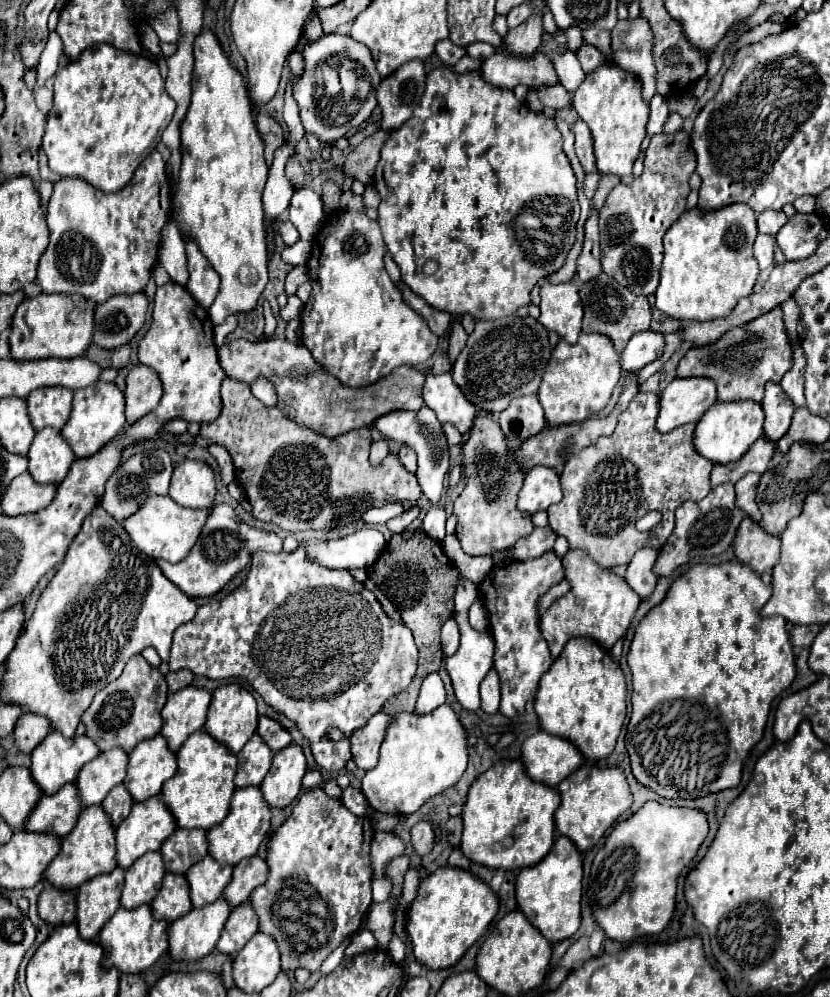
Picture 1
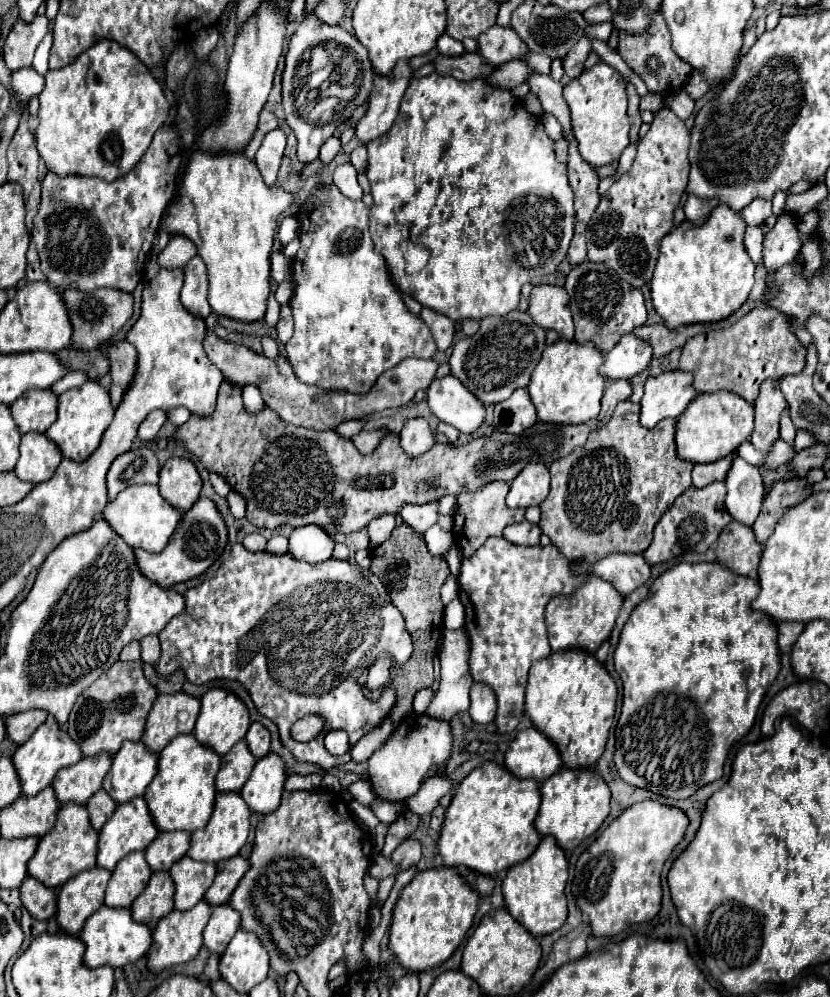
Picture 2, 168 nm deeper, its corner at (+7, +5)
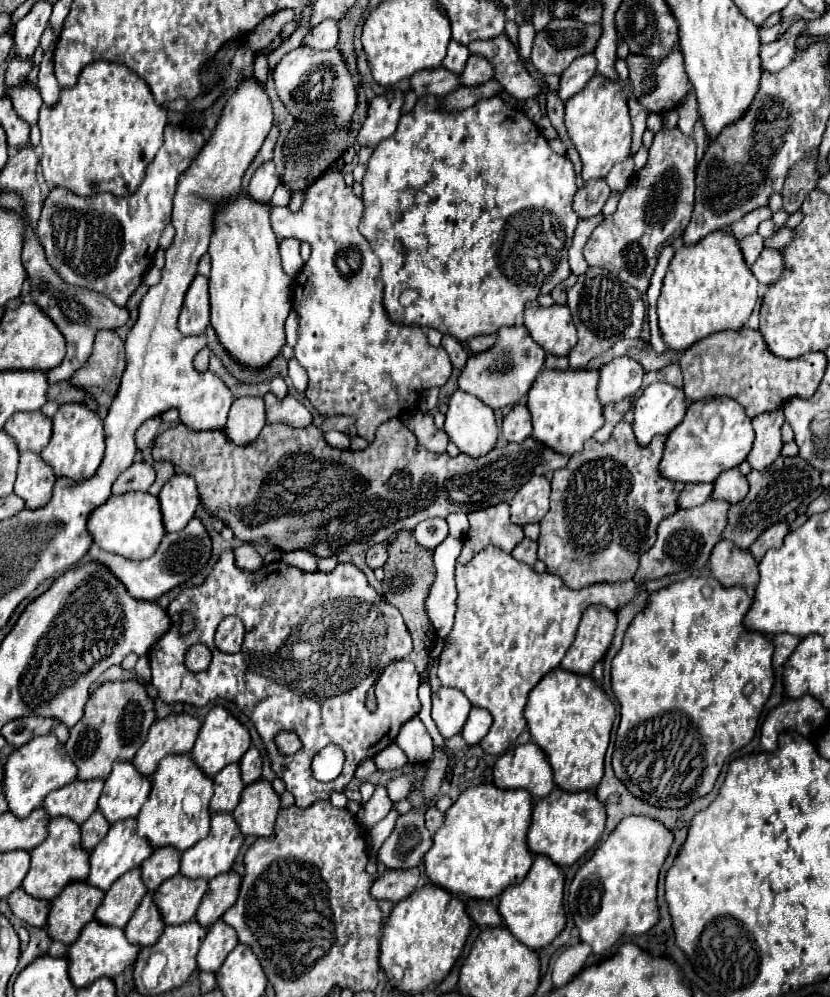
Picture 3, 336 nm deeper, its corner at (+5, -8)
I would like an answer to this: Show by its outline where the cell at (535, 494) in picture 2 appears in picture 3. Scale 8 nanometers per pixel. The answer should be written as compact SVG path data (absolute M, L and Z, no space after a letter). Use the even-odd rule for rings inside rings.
M533 476L521 486L511 502L513 524L525 526L529 522L539 522L549 512L549 482L545 476Z

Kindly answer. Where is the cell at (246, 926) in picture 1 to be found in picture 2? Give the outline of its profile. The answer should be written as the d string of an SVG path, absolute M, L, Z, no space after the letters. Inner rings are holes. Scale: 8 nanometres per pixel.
M229 905L213 907L213 915L203 931L203 943L211 953L221 955L229 945L229 939L239 931L241 915Z

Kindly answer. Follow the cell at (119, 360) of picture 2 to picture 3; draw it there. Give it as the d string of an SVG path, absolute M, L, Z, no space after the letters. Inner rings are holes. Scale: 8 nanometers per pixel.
M99 330L89 360L69 378L69 382L87 390L99 406L109 406L117 392L123 368L123 340L115 330Z

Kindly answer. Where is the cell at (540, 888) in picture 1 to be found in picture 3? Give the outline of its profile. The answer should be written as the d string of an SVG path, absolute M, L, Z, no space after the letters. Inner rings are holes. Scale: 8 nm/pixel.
M535 856L533 866L525 876L525 880L521 884L515 884L513 888L507 888L499 896L499 914L503 916L505 926L525 946L539 950L551 944L553 938L565 928L563 886L565 886L565 878L561 870L547 856Z

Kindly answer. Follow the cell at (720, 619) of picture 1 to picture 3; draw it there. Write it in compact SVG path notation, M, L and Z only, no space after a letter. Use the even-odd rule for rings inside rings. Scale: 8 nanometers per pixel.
M699 576L699 578L687 578L683 582L675 582L667 588L661 588L649 596L649 602L645 610L641 610L633 622L629 624L625 636L623 636L623 646L617 652L617 656L611 662L611 688L619 700L619 730L615 738L615 752L613 752L613 770L615 776L629 788L629 792L659 808L683 808L685 804L709 794L715 786L715 780L723 768L723 762L737 750L741 750L745 744L751 742L755 736L755 728L763 710L763 704L769 698L771 686L773 686L773 668L771 668L771 656L773 656L773 644L759 632L749 632L743 626L743 616L751 608L753 598L747 596L747 592L741 586L733 588L723 588L713 576Z

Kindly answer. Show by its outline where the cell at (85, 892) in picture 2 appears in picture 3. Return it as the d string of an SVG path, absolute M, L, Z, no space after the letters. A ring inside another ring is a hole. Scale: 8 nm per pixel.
M73 882L51 902L47 916L47 932L53 940L73 944L81 928L93 920L97 906L103 900L103 892L87 882Z

